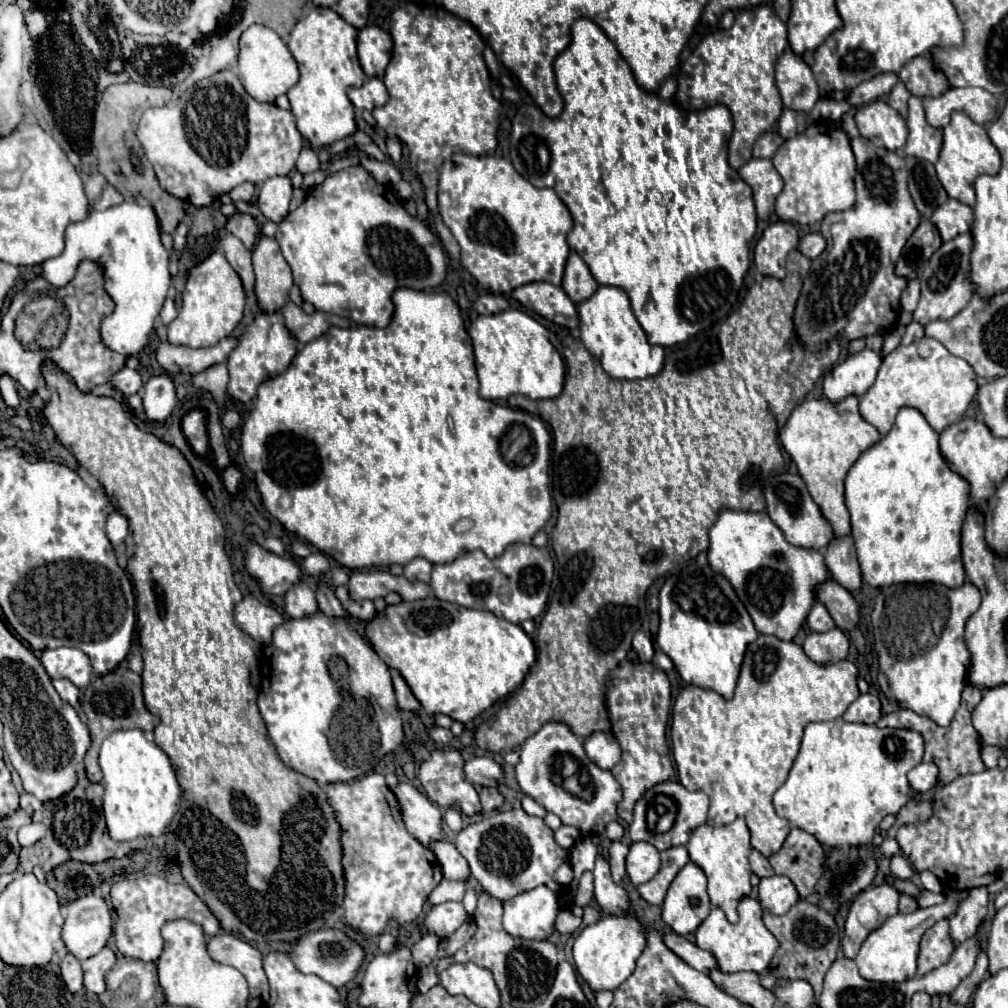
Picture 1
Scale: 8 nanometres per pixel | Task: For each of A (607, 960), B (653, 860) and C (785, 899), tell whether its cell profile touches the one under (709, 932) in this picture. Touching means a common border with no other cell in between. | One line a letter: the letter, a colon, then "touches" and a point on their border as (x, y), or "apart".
A: apart
B: apart
C: touches (759, 902)

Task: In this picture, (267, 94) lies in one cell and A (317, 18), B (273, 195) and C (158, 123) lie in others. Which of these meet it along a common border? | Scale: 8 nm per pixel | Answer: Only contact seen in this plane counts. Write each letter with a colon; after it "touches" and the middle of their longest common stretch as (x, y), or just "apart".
A: touches (297, 66)
B: apart
C: touches (251, 95)

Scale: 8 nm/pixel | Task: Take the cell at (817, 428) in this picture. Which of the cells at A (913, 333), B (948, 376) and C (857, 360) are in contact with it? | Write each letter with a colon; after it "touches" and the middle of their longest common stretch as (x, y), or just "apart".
A: apart
B: touches (866, 419)
C: touches (841, 399)

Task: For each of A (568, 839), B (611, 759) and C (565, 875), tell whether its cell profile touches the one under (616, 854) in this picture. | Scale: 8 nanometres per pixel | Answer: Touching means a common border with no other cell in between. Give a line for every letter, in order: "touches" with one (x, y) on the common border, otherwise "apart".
A: apart
B: apart
C: apart

